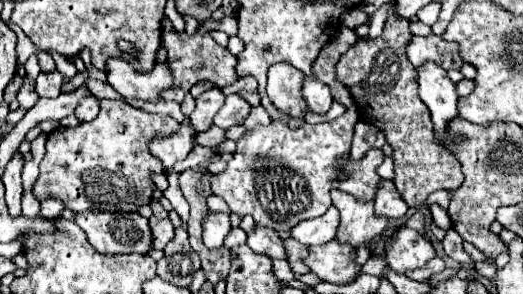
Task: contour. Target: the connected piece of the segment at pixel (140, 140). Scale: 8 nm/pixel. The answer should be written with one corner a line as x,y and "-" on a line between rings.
101,100
101,112
93,122
83,122
75,128
59,126
47,136
45,158
39,164
39,178
33,194
43,198
59,198
73,212
109,210
135,212
151,200
151,172
163,172
161,162
151,156
149,142
155,136
177,132
179,122
163,114
147,114
131,108
123,100

